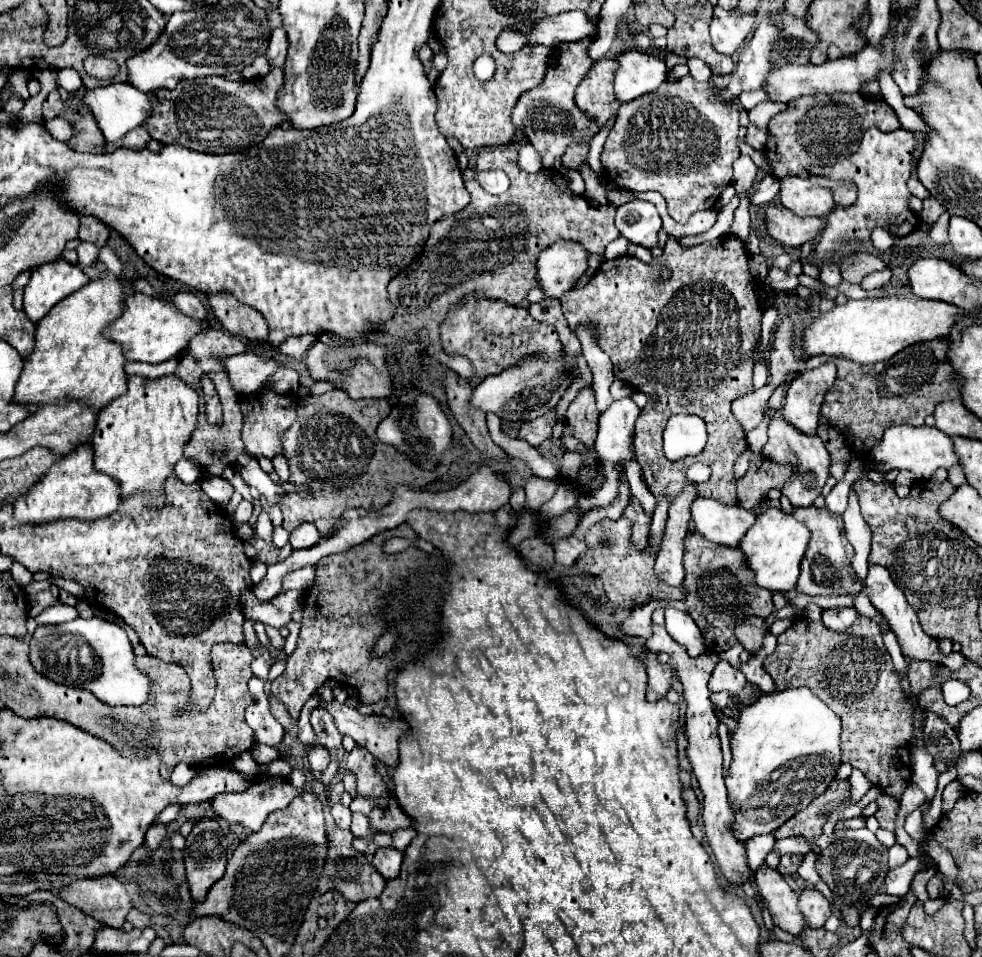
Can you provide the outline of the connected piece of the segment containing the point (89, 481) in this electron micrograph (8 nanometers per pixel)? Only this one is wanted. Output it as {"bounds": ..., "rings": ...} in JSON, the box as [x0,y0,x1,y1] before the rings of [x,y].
{"bounds":[14,444,120,524],"rings":[[[80,444],[76,450],[66,454],[24,500],[14,504],[14,518],[20,524],[50,524],[54,520],[98,520],[110,516],[120,504],[120,492],[116,492],[116,480],[108,480],[108,476],[100,476],[92,472],[92,448],[90,444]]]}

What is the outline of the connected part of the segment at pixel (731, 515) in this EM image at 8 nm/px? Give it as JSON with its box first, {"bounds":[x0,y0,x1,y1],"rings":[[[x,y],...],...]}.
{"bounds":[692,498,756,548],"rings":[[[696,498],[692,502],[694,528],[714,544],[738,548],[744,532],[752,528],[756,516],[742,506],[724,506],[712,498]]]}

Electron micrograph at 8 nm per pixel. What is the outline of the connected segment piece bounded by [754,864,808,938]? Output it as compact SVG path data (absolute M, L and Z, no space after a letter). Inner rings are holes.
M766 864L754 876L758 890L774 918L774 924L798 938L808 926L798 908L798 894L786 884L780 872L768 868Z

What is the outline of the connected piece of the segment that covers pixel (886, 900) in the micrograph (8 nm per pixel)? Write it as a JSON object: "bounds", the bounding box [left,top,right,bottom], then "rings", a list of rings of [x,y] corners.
{"bounds":[869,893,902,909],"rings":[[[881,893],[874,896],[870,899],[869,903],[872,904],[875,908],[879,909],[887,905],[891,905],[899,902],[902,897],[888,895],[886,893]]]}

